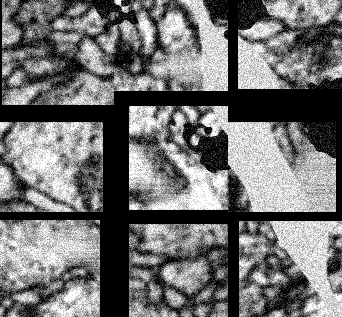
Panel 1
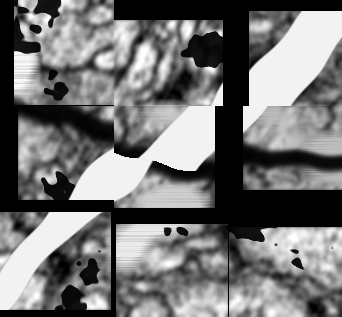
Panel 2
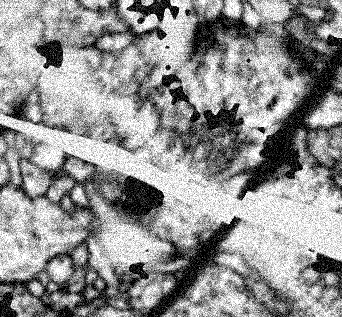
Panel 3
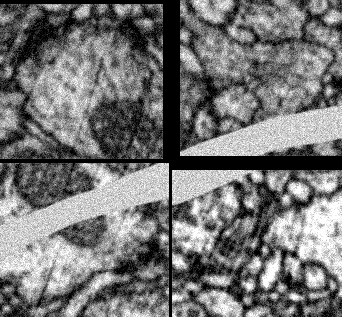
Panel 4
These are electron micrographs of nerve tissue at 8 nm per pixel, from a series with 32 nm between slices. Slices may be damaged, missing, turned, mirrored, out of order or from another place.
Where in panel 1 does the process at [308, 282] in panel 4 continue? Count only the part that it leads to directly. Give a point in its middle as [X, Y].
[337, 226]

